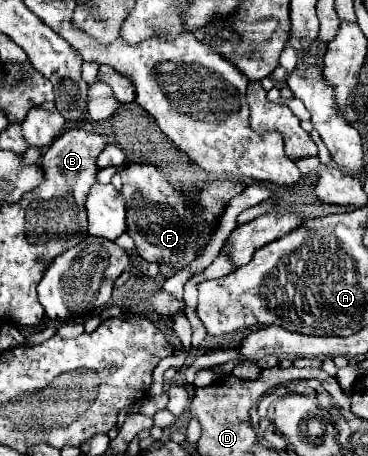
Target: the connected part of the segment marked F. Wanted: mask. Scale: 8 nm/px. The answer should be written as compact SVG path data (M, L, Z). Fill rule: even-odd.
M130 163L120 171L120 177L124 181L120 195L128 203L126 233L130 233L130 237L134 239L138 255L150 263L168 261L178 269L186 267L190 261L196 259L196 255L200 255L204 245L214 235L216 219L224 213L228 201L244 191L242 185L230 181L214 181L200 191L198 209L192 211L192 207L184 201L182 193L172 189L170 183L158 173L154 165Z

